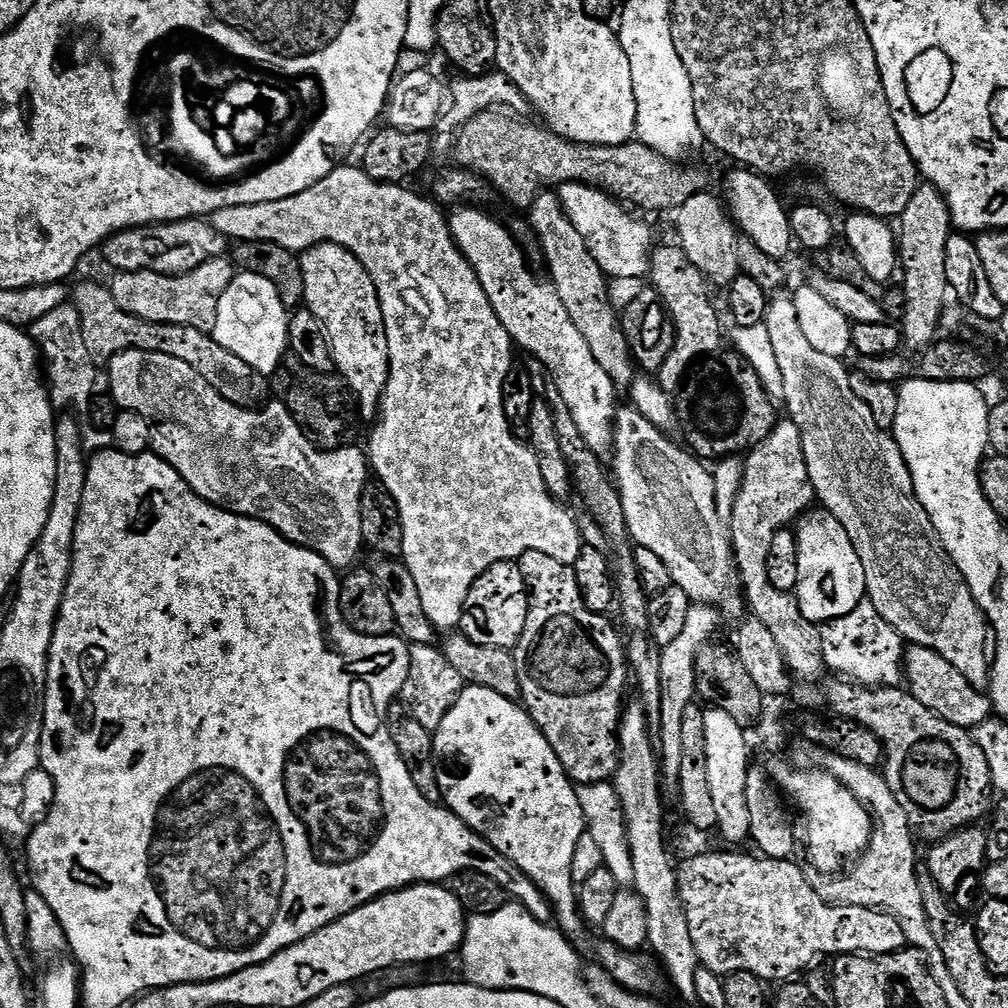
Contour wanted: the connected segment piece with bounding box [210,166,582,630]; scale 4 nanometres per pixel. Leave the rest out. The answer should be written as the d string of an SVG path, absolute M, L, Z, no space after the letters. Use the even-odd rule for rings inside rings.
M347 167L335 168L333 172L326 174L326 178L322 178L322 182L314 182L310 190L302 190L302 194L294 194L278 202L258 202L254 206L226 206L224 210L212 213L210 223L214 226L214 230L218 230L218 234L227 236L229 241L274 242L274 246L282 246L297 254L319 244L337 244L350 250L350 254L354 254L354 258L358 258L358 262L366 266L378 290L378 302L382 306L388 343L388 381L380 399L378 419L374 424L376 429L372 432L372 441L366 444L366 452L370 457L370 468L375 479L384 485L384 489L392 495L398 506L402 526L402 559L410 570L415 584L418 585L418 598L422 598L422 610L426 610L426 618L437 630L443 628L456 630L460 627L462 610L466 594L470 594L470 586L474 586L476 579L486 570L490 570L494 562L503 560L516 562L522 554L537 552L550 554L550 558L558 558L558 562L571 566L575 564L582 547L580 526L577 517L575 515L572 517L564 509L565 505L555 500L546 490L546 482L542 482L542 470L538 470L538 458L531 447L513 432L512 425L506 418L502 382L506 382L506 374L514 367L512 360L514 345L506 326L498 322L498 314L494 314L494 306L490 306L490 298L486 298L486 290L482 290L478 274L474 274L470 262L466 262L464 255L456 249L445 213L440 213L443 211L427 195L419 196L418 193L411 192L408 186L379 184L377 180L372 180L364 173L363 167Z

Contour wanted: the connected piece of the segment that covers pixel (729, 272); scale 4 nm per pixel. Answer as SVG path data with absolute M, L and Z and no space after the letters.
M701 190L686 198L678 210L676 232L680 235L679 247L698 266L698 270L713 285L727 285L734 276L738 229L732 217L726 211L725 201L719 195L711 196L708 190Z

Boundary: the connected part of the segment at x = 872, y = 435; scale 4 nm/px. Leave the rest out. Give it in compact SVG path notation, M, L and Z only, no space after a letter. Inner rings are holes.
M776 294L769 299L768 312L764 315L763 323L764 329L770 334L770 342L774 345L778 366L782 369L782 382L784 383L782 400L783 403L788 403L787 415L795 422L802 434L802 454L806 458L806 470L810 474L810 482L814 486L819 503L824 503L821 504L823 511L831 512L834 518L838 518L838 522L842 522L846 534L850 534L850 542L854 542L854 550L858 550L858 558L862 558L862 570L866 570L866 582L868 583L867 599L871 600L880 617L898 635L904 637L909 645L926 646L930 650L942 654L942 658L946 658L946 662L950 662L950 666L954 666L954 670L958 670L958 674L962 674L962 678L966 678L966 682L970 682L981 690L987 689L990 684L990 625L984 619L984 611L970 594L958 566L954 566L950 554L944 549L944 543L938 538L938 534L934 530L934 522L930 522L930 514L926 514L922 502L917 498L912 475L906 466L902 450L896 444L895 436L874 422L874 418L870 414L870 406L866 406L866 402L862 398L858 398L858 394L854 394L854 390L850 386L850 368L847 368L847 363L838 358L830 358L830 354L821 354L820 351L814 350L814 346L810 346L810 342L802 334L802 326L798 326L798 310L794 310L792 296L784 295Z

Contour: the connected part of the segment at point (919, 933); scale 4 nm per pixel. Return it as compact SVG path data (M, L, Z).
M825 756L828 757L822 764L823 771L838 778L838 782L846 786L846 790L854 792L858 802L862 802L864 809L872 816L872 840L863 856L855 861L845 880L829 879L832 881L829 882L828 888L819 889L821 898L830 904L862 906L889 912L902 926L905 941L927 959L930 974L934 982L942 986L942 994L951 997L954 992L954 978L950 978L950 970L946 970L942 950L938 950L938 942L934 942L934 934L926 918L924 895L920 889L920 872L918 867L916 868L917 841L914 839L914 829L906 818L906 810L902 810L898 798L894 798L883 771L862 766L847 756Z

